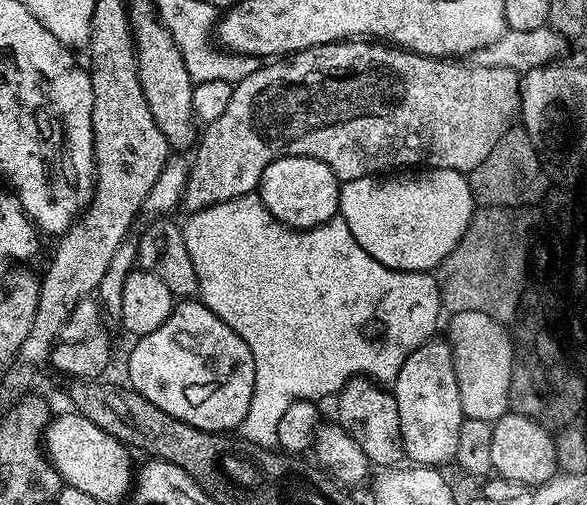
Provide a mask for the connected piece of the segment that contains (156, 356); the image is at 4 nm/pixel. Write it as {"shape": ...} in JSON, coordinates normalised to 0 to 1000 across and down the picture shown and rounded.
{"shape":[[[337,592],[307,594],[267,655],[245,659],[232,675],[237,677],[225,687],[216,715],[216,747],[223,752],[218,756],[221,768],[254,790],[261,806],[274,806],[281,822],[295,822],[295,830],[308,830],[358,857],[387,857],[412,844],[434,764],[431,695],[424,695],[417,671],[370,632],[353,604]]]}

